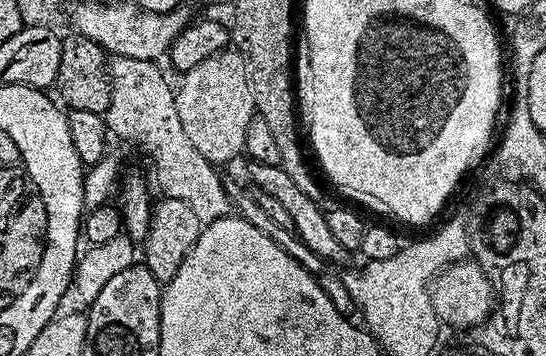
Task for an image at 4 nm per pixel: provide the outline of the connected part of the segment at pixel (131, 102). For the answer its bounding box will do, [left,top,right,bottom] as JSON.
[106,57,233,226]

